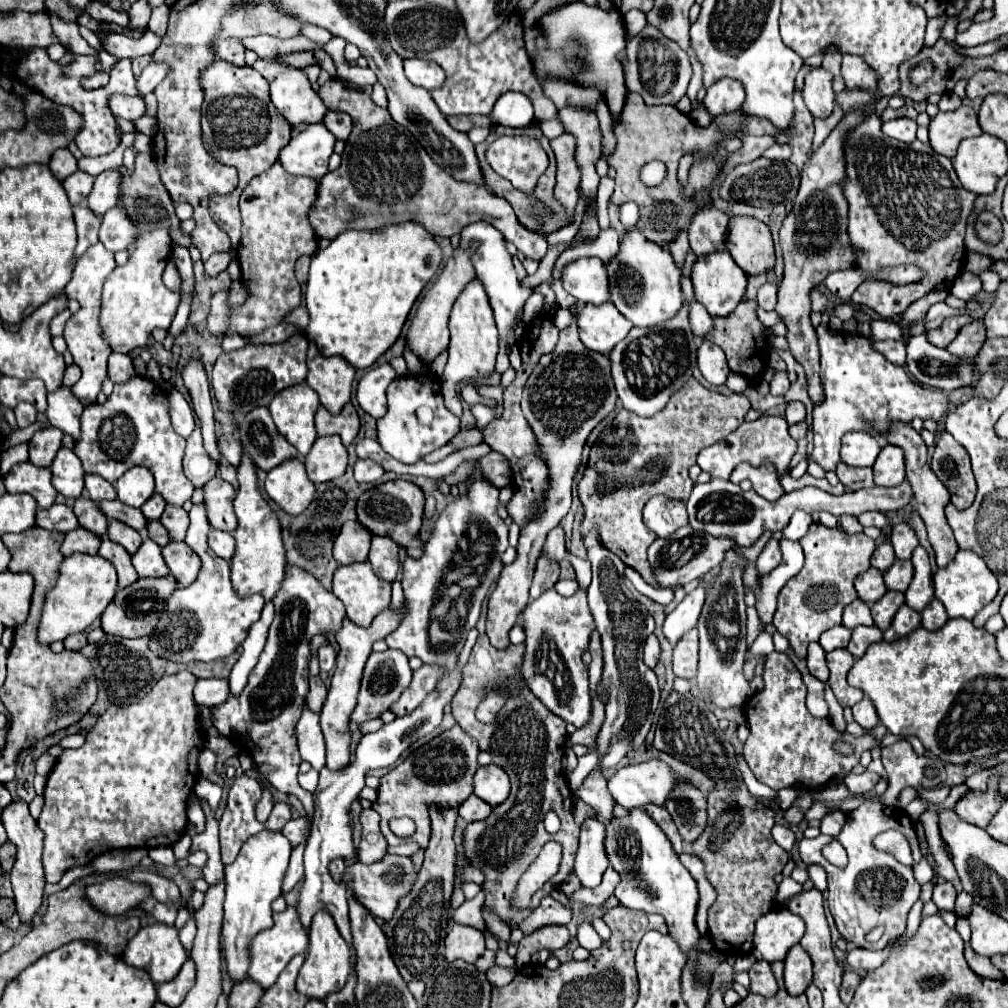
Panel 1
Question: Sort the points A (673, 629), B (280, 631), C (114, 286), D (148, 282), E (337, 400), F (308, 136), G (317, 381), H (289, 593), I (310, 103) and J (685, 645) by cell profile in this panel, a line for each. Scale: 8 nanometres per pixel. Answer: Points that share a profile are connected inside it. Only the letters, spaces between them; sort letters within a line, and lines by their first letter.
A
B H
C D
E G
F
I
J

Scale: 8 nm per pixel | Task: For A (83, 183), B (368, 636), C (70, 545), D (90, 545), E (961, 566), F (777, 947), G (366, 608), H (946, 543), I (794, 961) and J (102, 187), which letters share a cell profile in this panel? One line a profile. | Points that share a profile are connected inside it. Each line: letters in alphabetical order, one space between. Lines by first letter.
A
B
C D
E
F
G
H
I
J

